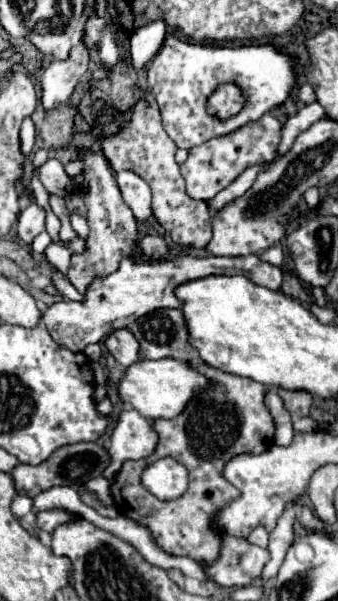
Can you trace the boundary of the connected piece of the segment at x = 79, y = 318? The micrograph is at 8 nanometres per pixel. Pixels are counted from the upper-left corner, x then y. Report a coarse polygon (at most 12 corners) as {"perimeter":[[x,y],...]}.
{"perimeter":[[255,254],[121,262],[81,302],[41,312],[51,338],[83,352],[113,328],[179,308],[175,286],[211,274],[279,290]]}

